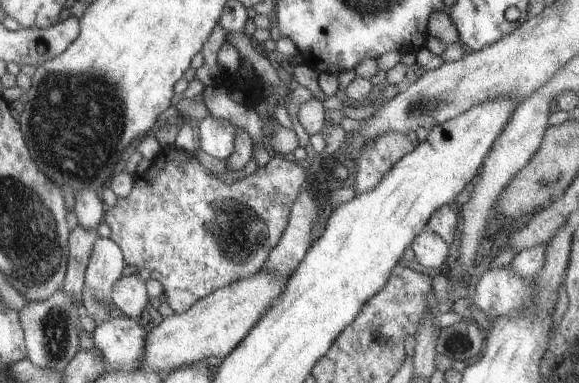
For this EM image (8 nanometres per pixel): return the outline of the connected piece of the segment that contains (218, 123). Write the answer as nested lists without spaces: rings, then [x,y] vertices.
[[[211,115],[198,121],[200,121],[199,148],[218,160],[226,161],[233,151],[236,126],[228,120],[216,119]]]

